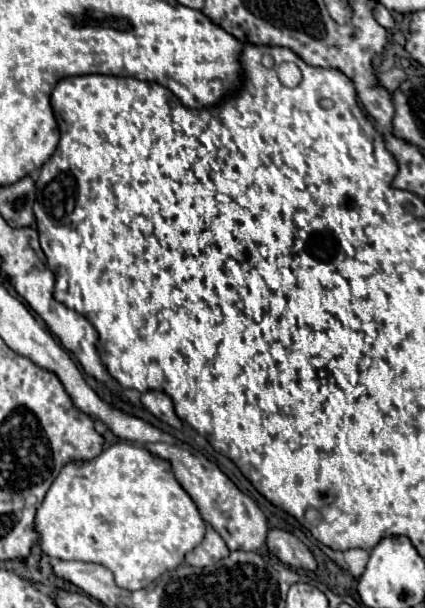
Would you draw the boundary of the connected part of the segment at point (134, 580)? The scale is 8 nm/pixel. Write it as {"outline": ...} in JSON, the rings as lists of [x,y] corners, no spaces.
{"outline":[[[115,443],[99,457],[87,463],[69,463],[47,491],[37,509],[35,527],[41,533],[41,549],[49,557],[97,563],[113,571],[115,583],[137,591],[147,587],[161,573],[183,563],[185,553],[197,547],[205,537],[205,521],[187,491],[177,483],[171,463],[133,443]]]}

